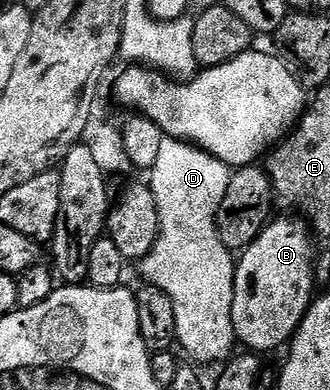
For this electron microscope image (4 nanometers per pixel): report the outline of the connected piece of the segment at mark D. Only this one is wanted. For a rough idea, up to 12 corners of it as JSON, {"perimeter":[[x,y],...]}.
{"perimeter":[[164,137],[156,241],[139,264],[173,303],[175,342],[227,360],[233,252],[216,214],[232,171]]}

